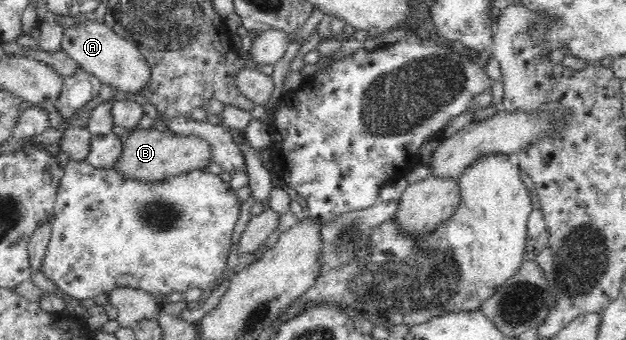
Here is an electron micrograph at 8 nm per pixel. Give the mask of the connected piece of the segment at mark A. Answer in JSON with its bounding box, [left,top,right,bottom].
[62,23,151,94]

